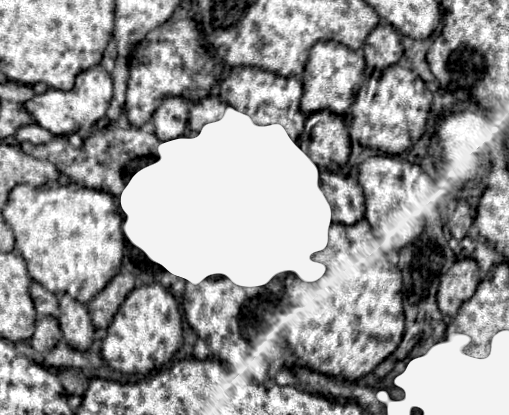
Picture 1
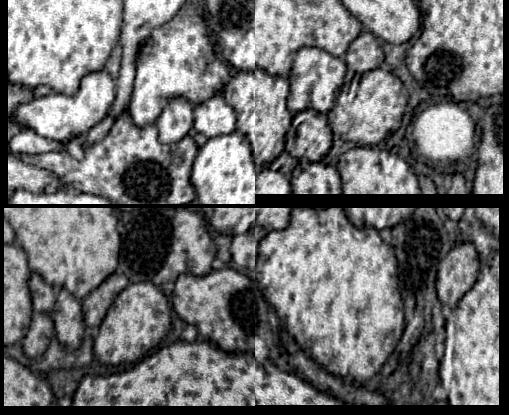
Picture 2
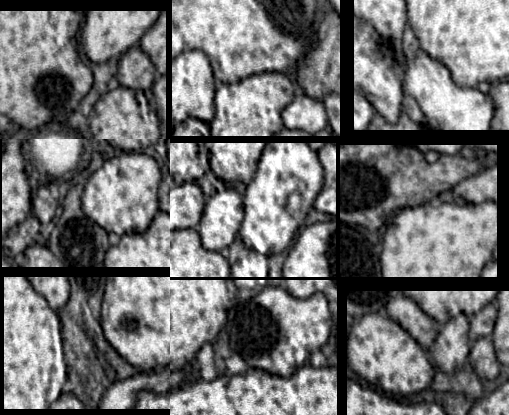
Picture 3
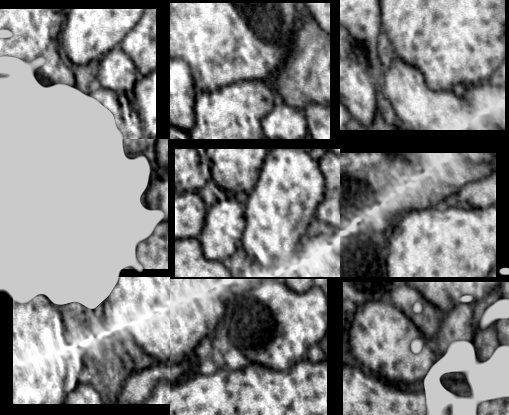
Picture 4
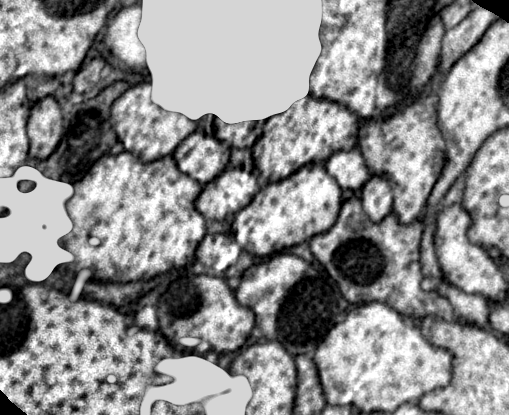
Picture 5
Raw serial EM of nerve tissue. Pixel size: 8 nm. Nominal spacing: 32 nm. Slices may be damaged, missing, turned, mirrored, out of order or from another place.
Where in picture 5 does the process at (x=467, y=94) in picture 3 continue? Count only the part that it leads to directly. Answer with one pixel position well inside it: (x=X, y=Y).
(x=469, y=267)

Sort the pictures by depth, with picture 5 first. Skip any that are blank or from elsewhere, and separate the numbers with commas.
5, 2, 1, 4, 3

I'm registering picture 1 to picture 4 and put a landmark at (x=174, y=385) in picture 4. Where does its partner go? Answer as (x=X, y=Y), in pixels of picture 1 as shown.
(x=314, y=393)

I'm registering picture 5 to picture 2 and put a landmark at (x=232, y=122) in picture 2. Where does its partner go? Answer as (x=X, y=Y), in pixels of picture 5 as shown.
(x=332, y=160)

